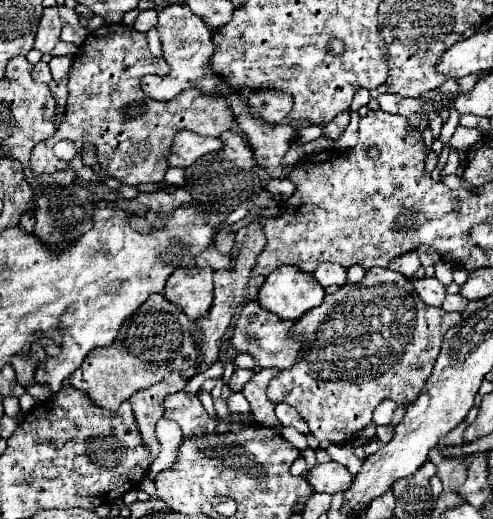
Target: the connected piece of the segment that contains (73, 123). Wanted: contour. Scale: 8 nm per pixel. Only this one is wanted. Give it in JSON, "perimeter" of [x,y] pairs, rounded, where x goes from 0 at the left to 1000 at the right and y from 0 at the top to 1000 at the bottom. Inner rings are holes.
{"perimeter":[[[252,44],[207,48],[203,56],[178,64],[146,114],[130,229],[101,268],[81,272],[65,287],[61,326],[73,337],[150,326],[158,345],[203,349],[203,337],[195,337],[187,322],[166,310],[170,283],[191,279],[199,318],[207,333],[215,333],[207,341],[231,341],[252,356],[325,353],[341,326],[337,299],[345,295],[349,264],[361,252],[381,249],[406,260],[442,264],[450,252],[471,245],[475,218],[458,183],[422,183],[389,168],[345,195],[316,195],[304,191],[284,168],[284,152],[300,141],[337,145],[337,118],[304,102],[296,64],[284,64]],[[122,268],[150,272],[158,287],[154,303],[138,314],[114,306],[105,295],[110,276]]]}

